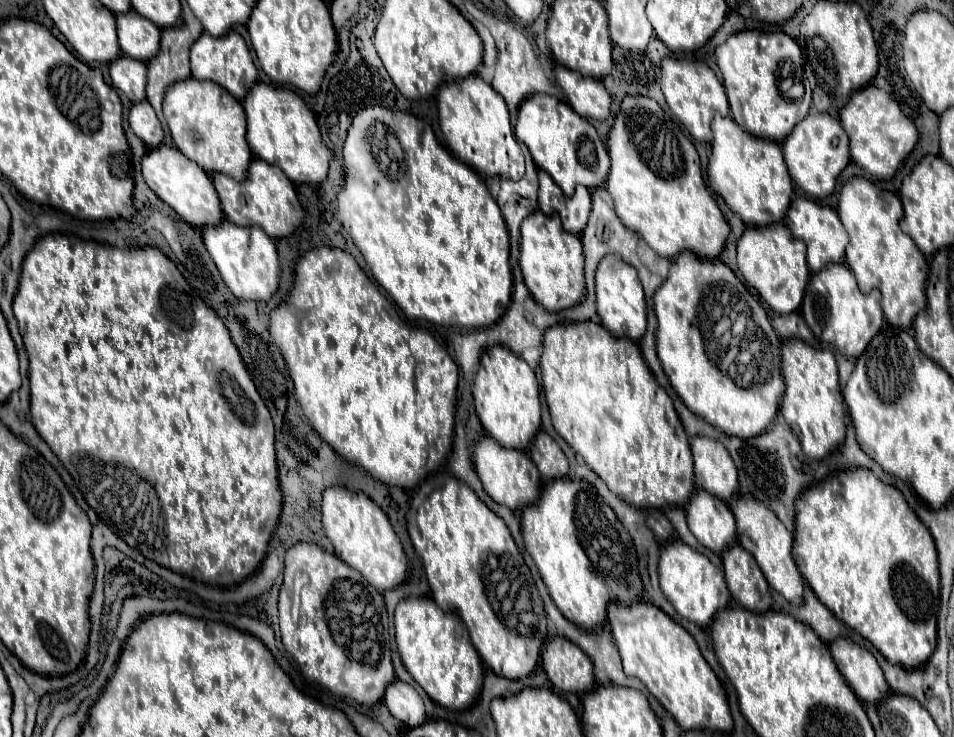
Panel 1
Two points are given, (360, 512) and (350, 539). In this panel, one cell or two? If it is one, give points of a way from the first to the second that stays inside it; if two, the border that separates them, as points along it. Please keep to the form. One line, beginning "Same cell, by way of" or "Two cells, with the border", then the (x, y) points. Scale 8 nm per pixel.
Same cell, by way of (358, 525)

